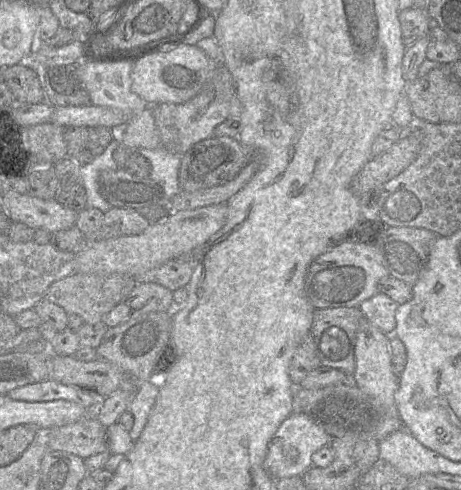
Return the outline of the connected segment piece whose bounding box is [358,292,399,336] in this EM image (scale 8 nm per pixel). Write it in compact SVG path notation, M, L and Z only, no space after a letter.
M379 292L363 301L358 308L372 325L383 334L392 336L396 328L395 313L398 306L391 298Z

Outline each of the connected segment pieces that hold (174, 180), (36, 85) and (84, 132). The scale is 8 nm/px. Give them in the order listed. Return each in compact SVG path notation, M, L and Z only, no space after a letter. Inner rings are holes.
M162 146L156 149L138 149L137 151L151 163L149 177L164 188L167 197L176 195L180 191L181 155L172 153Z
M22 64L9 66L1 70L1 79L10 88L16 104L34 104L45 101L38 73Z
M104 126L69 127L64 128L64 140L67 156L85 165L101 155L114 138L112 129Z

